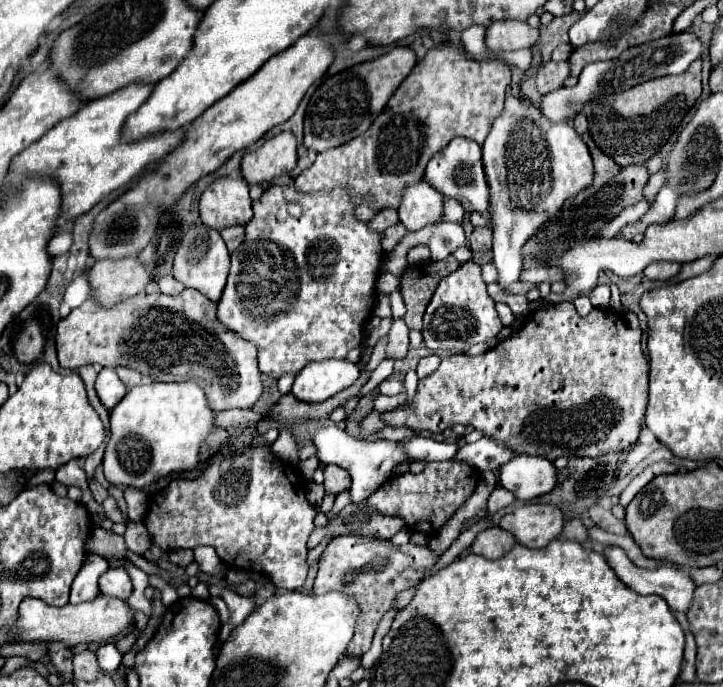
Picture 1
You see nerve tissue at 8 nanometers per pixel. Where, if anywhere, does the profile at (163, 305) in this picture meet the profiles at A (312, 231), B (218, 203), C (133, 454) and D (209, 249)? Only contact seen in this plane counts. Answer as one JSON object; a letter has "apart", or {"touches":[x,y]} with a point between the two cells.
{"A":{"touches":[239,337]},"B":"apart","C":{"touches":[197,383]},"D":{"touches":[201,293]}}

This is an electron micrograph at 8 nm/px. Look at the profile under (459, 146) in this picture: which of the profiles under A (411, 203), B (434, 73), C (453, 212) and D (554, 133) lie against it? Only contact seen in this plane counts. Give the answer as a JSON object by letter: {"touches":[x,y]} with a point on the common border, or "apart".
{"A":{"touches":[434,188]},"B":{"touches":[446,145]},"C":{"touches":[458,200]},"D":{"touches":[485,178]}}

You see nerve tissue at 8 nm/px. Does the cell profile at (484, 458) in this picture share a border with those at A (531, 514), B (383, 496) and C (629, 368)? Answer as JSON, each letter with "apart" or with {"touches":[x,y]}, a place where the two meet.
{"A":"apart","B":{"touches":[468,465]},"C":{"touches":[503,441]}}

